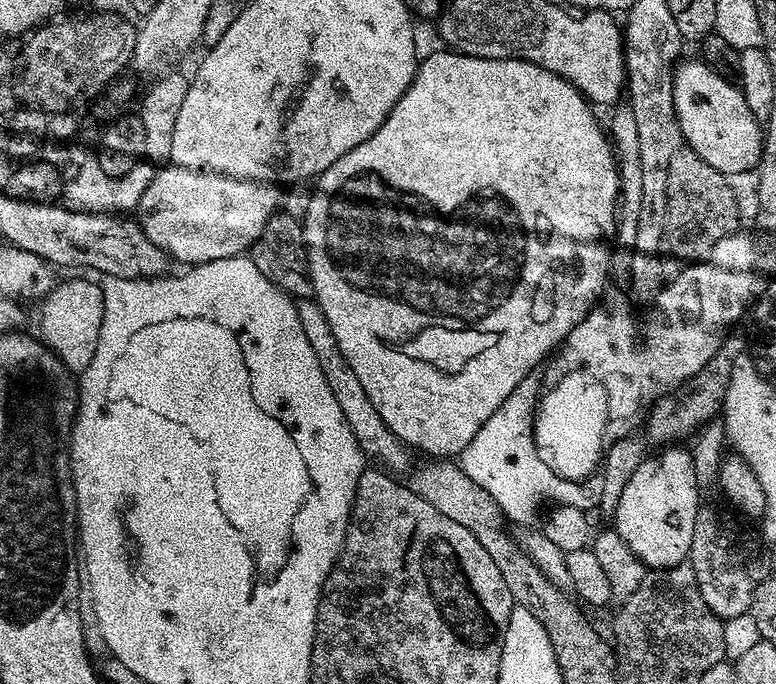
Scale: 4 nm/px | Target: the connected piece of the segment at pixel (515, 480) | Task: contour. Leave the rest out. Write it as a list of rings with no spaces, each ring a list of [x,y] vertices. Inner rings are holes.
[[[539,371],[526,374],[526,378],[514,386],[514,394],[510,394],[510,398],[506,398],[490,418],[486,418],[486,426],[474,434],[470,446],[466,446],[462,453],[466,476],[478,482],[478,486],[498,502],[500,511],[511,523],[513,520],[516,524],[524,524],[522,526],[537,523],[536,511],[543,500],[556,500],[552,502],[590,512],[599,507],[602,496],[601,475],[593,474],[582,481],[563,479],[542,462],[534,435],[536,406],[542,395],[540,375]]]

